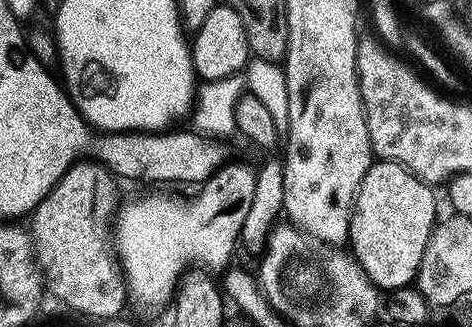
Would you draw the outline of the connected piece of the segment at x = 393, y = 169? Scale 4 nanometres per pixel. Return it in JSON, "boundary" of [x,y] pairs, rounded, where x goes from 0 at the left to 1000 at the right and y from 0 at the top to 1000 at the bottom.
{"boundary":[[[801,489],[780,514],[750,615],[750,651],[742,657],[737,752],[750,792],[771,820],[780,856],[788,856],[803,890],[824,893],[850,875],[871,872],[883,853],[911,713],[930,664],[928,618],[911,581],[917,578],[890,554],[871,520],[858,520],[837,495]]]}

